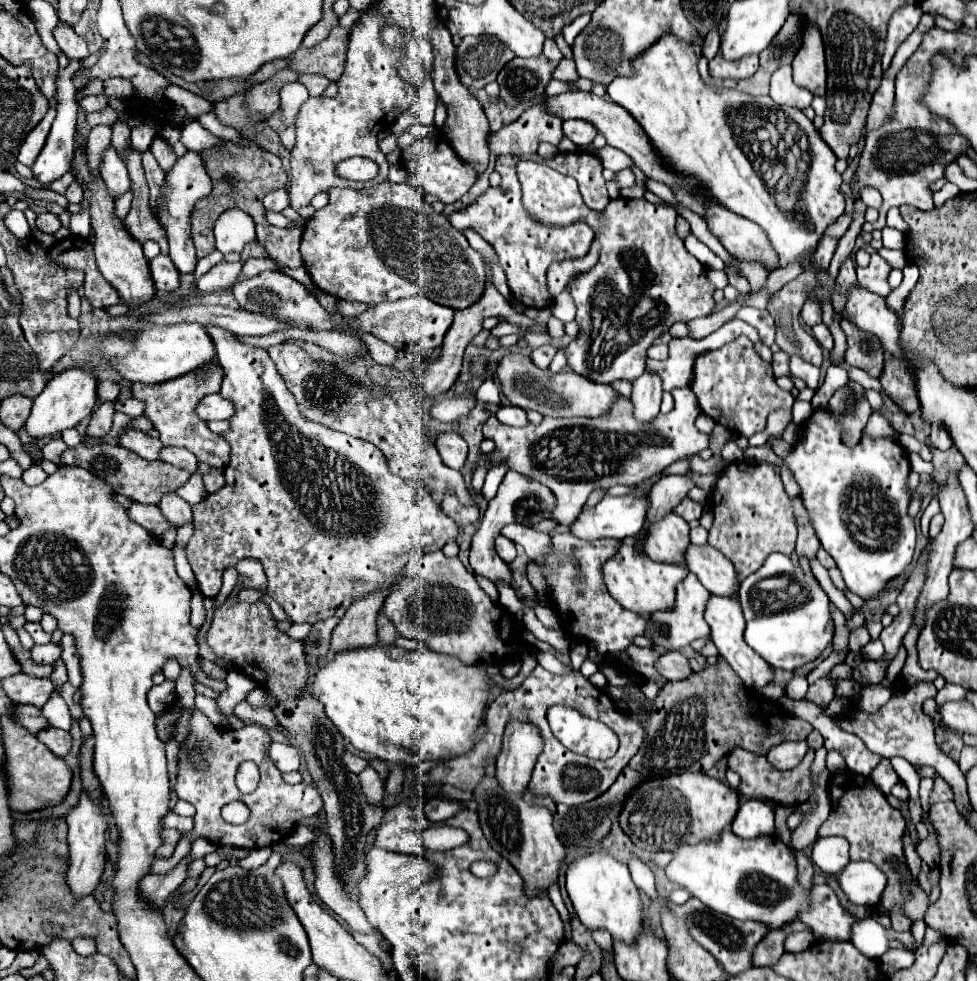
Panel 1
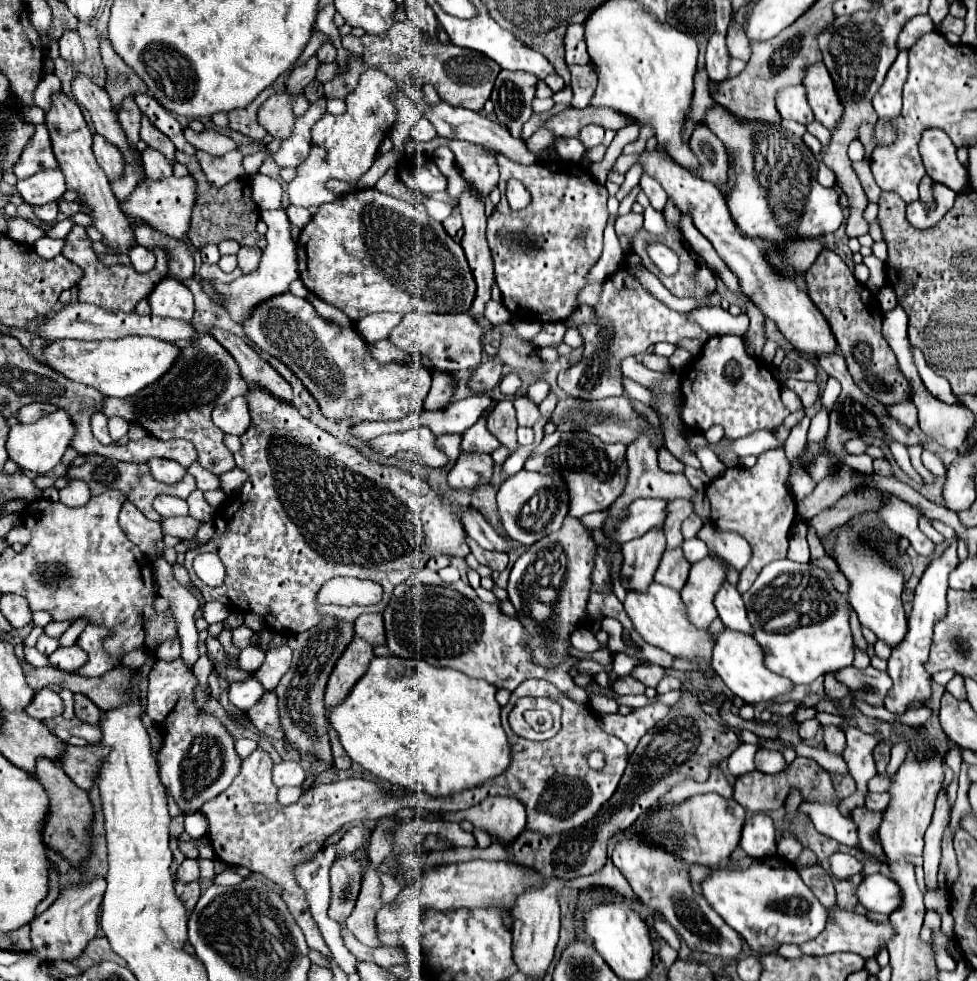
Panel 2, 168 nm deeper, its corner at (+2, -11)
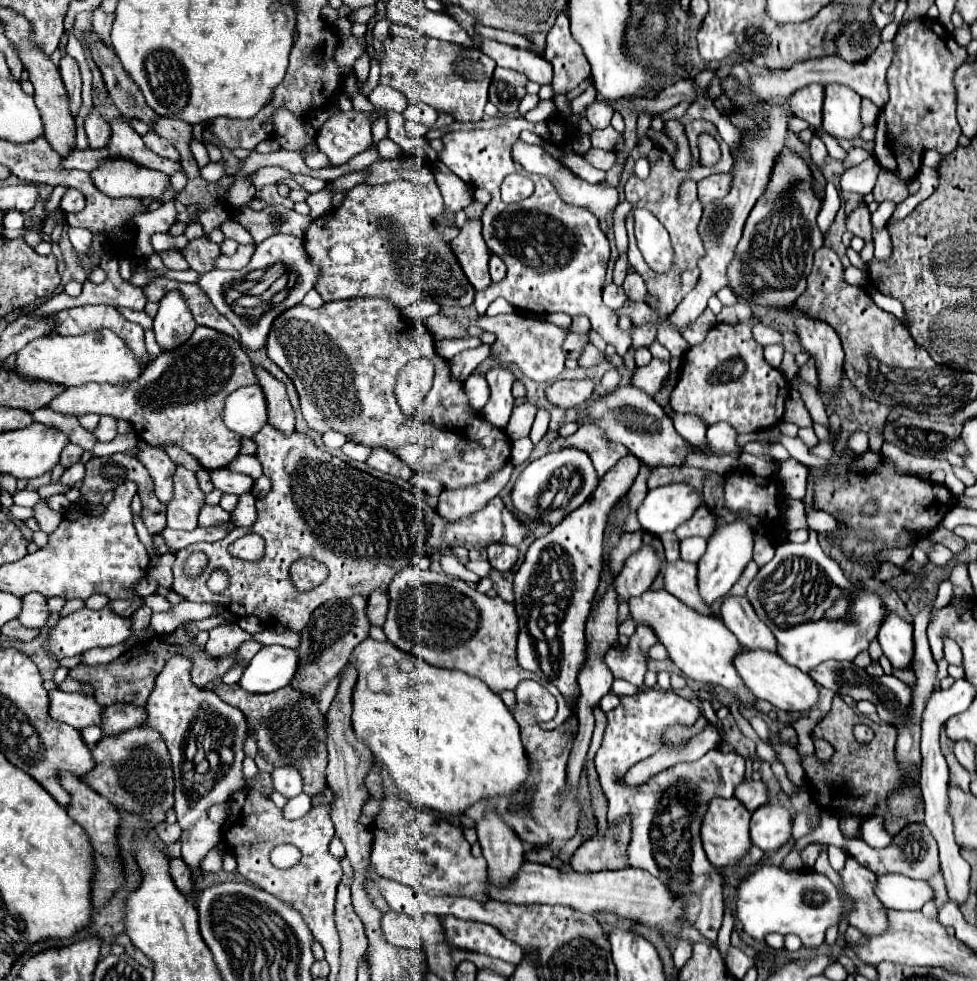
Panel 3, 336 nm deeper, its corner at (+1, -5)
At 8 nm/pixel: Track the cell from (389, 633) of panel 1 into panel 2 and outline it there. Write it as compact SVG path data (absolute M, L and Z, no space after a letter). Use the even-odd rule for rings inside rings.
M366 613L366 615L360 615L354 623L354 631L366 639L370 645L378 647L378 645L384 645L386 643L386 633L384 633L384 621L382 621L382 615L380 613Z

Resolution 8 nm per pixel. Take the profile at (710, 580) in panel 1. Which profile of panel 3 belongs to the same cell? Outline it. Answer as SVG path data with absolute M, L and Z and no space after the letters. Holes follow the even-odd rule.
M747 597L725 599L725 603L721 605L721 619L743 647L777 651L775 635L767 629L763 621L759 621Z

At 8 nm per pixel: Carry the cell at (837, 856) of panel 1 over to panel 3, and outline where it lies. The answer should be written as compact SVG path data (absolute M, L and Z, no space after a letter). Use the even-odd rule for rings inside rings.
M909 823L903 827L901 833L893 835L893 841L885 849L873 849L865 841L855 839L855 859L875 871L877 875L887 873L901 873L911 879L931 879L935 873L939 873L939 851L935 845L935 837L931 837L931 831L923 823Z

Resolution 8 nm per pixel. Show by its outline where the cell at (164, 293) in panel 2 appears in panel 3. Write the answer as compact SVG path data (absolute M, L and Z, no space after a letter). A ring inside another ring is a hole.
M179 291L167 293L159 305L159 313L153 319L155 337L161 351L171 351L191 337L197 323Z

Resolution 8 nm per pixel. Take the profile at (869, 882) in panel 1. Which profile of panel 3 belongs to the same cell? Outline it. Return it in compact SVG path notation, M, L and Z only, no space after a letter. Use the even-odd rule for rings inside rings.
M897 873L879 877L875 893L887 909L899 911L921 911L927 901L935 899L935 891L927 881L917 881Z

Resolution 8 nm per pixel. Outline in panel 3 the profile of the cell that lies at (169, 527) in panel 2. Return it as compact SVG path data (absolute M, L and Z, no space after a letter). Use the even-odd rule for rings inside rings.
M205 505L199 513L199 525L209 527L209 525L221 525L229 521L229 513L221 509L219 505Z

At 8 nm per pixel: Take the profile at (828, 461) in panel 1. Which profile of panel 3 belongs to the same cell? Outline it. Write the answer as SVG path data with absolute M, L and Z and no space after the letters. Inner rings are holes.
M887 613L877 641L883 647L885 657L891 661L893 669L911 669L913 657L913 633L911 625L897 617L895 613Z

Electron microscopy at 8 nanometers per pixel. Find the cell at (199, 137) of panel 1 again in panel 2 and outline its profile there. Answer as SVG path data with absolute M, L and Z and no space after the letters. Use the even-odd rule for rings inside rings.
M238 149L222 155L222 157L214 157L210 153L204 151L196 151L196 159L200 161L208 181L214 187L222 187L226 183L230 183L232 179L244 179L248 177L246 171L242 169L242 153Z

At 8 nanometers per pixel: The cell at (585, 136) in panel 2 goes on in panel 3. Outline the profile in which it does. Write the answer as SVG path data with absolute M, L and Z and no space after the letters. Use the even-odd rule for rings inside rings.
M593 101L587 107L585 117L593 125L593 129L605 129L609 125L613 113L615 113L615 109L611 107L611 103L607 103L607 101Z

